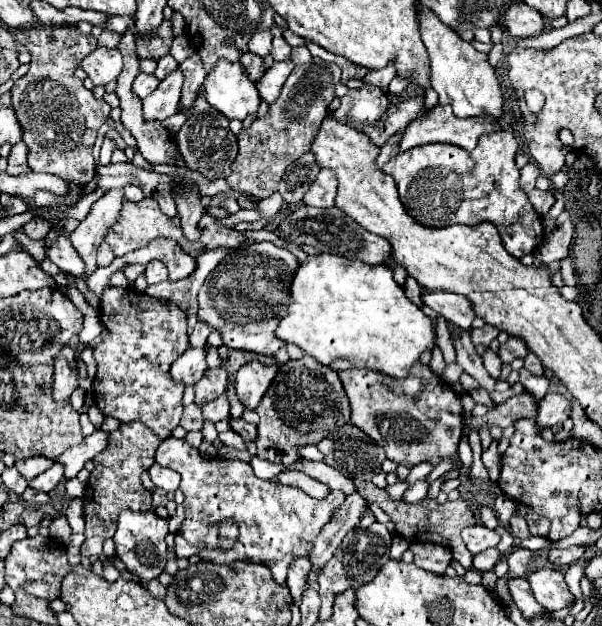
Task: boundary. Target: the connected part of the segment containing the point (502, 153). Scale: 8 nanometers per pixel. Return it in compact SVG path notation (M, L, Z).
M497 131L497 133L483 135L473 151L465 151L449 143L429 143L409 151L401 151L389 163L385 163L383 171L393 175L399 189L401 203L417 223L445 227L445 225L457 225L457 223L477 225L479 221L489 221L499 229L499 235L507 253L521 259L523 255L533 253L543 243L543 225L539 215L535 215L531 201L527 199L525 191L519 185L519 169L515 165L515 153L517 153L515 137L509 131Z

